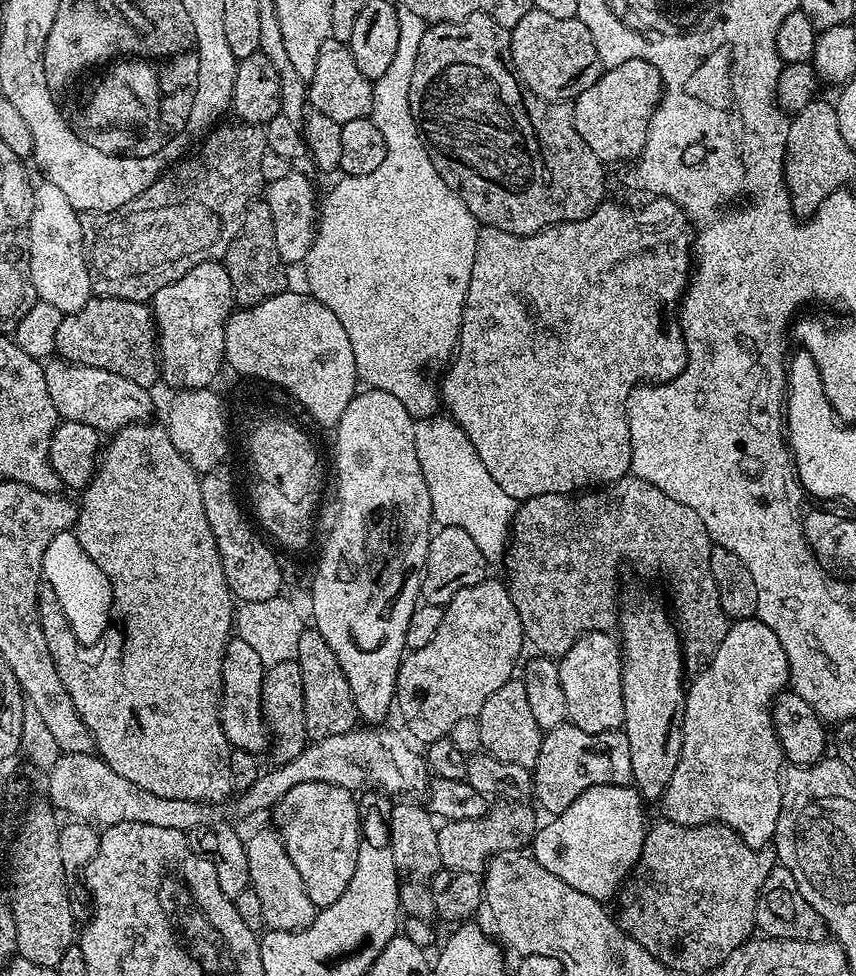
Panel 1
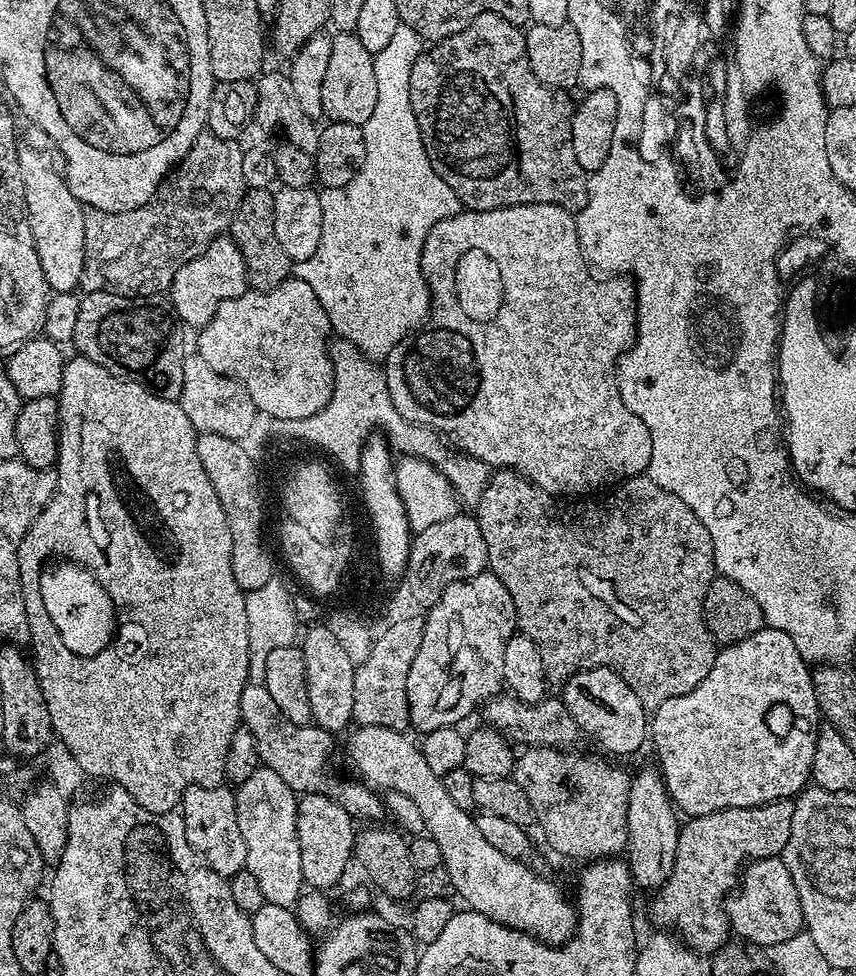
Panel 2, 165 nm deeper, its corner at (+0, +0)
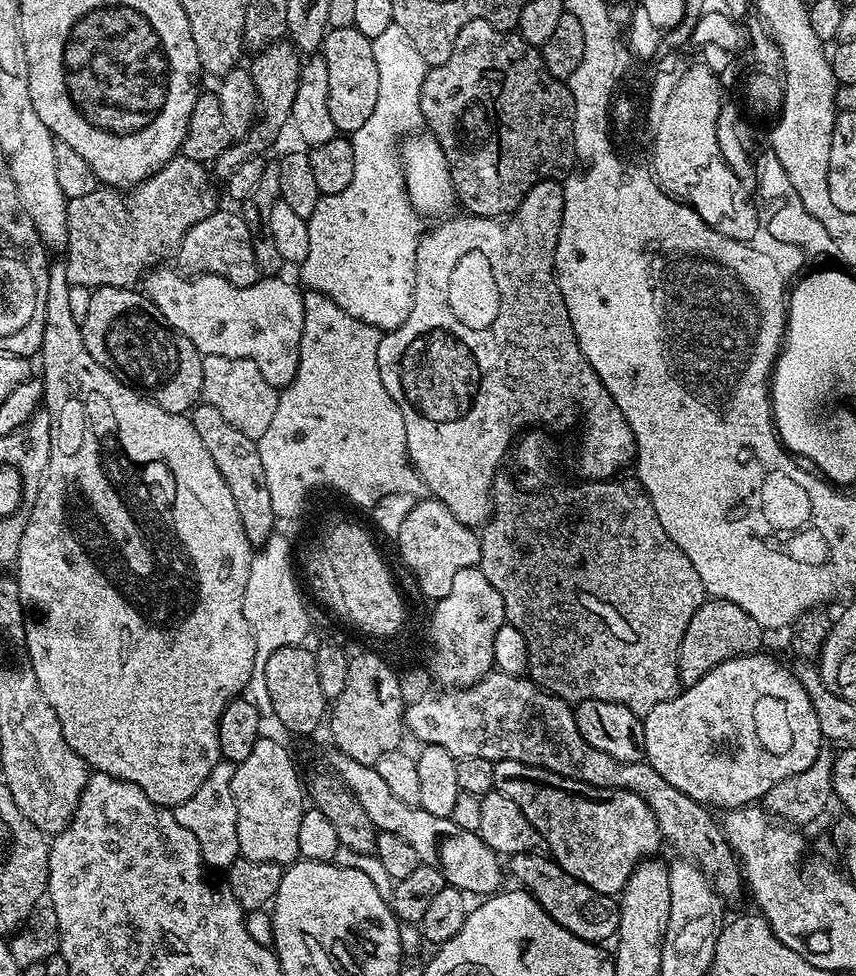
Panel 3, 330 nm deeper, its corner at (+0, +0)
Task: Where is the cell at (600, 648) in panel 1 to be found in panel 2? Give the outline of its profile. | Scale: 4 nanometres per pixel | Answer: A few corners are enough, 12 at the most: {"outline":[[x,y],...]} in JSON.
{"outline":[[612,668],[563,681],[570,718],[605,753],[650,736],[638,694]]}

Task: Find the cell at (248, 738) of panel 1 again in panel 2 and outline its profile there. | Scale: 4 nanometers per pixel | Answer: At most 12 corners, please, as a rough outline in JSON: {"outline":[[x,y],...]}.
{"outline":[[264,683],[240,722],[261,765],[293,792],[329,796],[356,822],[385,815],[379,791],[328,773],[333,733],[290,722]]}

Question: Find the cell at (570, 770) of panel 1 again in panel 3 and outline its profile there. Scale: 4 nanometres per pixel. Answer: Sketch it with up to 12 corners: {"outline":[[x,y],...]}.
{"outline":[[513,760],[495,791],[566,874],[619,897],[659,853],[638,794]]}

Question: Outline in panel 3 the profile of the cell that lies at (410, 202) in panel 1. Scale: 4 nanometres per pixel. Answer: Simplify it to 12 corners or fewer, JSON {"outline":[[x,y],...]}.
{"outline":[[372,40],[378,102],[354,178],[308,219],[305,289],[386,333],[414,306],[422,220],[398,149],[426,65]]}

